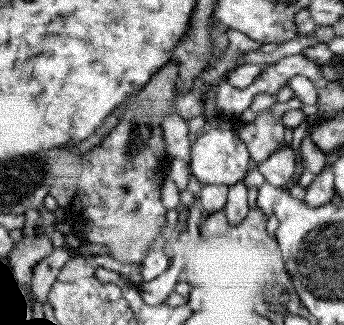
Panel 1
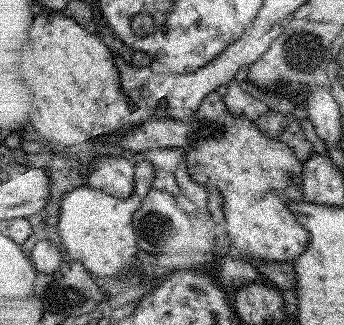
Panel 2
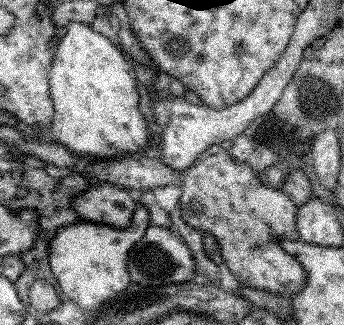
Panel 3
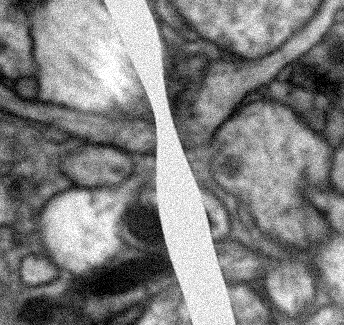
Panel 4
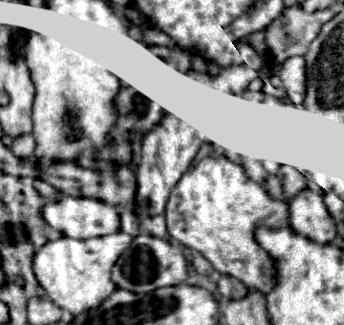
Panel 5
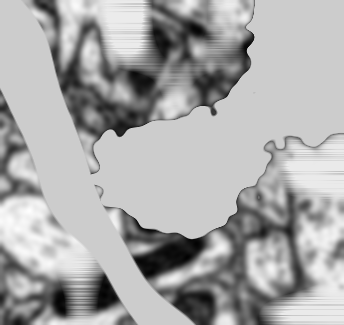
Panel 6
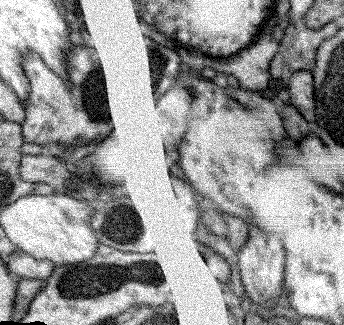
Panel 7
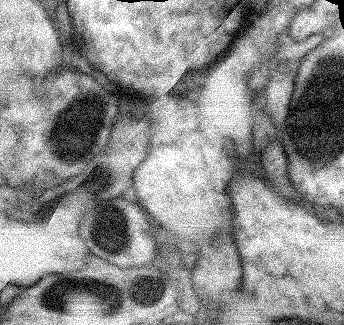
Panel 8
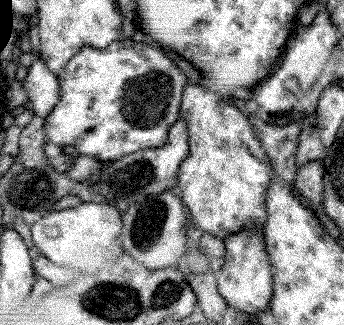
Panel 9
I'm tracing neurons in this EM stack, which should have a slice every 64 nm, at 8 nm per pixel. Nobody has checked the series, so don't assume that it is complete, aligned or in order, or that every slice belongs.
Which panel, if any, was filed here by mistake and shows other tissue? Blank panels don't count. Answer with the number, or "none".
1

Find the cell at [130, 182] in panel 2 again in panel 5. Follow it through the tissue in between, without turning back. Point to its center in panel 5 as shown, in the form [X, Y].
[79, 219]

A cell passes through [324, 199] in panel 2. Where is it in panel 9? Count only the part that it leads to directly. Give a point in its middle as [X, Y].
[309, 179]

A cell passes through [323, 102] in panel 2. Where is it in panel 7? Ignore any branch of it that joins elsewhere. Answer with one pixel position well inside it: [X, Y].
[301, 86]

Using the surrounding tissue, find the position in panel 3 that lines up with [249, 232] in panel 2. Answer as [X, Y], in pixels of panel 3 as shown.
[253, 270]

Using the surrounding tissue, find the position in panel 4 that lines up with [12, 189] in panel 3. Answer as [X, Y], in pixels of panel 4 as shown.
[7, 154]

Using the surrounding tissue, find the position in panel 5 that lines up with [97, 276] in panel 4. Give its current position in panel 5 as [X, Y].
[90, 319]

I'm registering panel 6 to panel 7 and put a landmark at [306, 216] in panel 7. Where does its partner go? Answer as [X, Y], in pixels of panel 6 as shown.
[311, 208]

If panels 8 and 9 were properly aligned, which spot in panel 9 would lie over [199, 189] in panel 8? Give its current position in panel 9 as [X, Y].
[237, 198]

